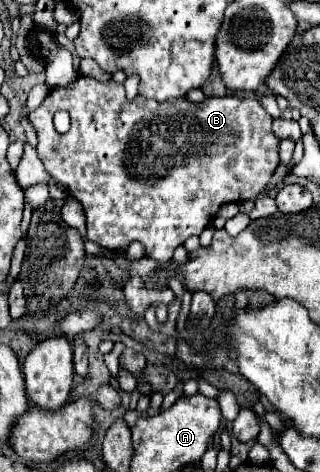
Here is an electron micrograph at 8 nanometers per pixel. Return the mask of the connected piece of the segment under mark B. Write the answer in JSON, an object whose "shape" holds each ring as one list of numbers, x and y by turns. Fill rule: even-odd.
{"shape":[[83,76,77,78,75,82,71,82,71,86,67,88,53,88,49,92,49,96,43,100,43,104,33,110,29,114,29,122,33,124,39,144,37,144,37,152,39,152,39,160,43,162,45,170,65,186,65,190,81,202,83,212,87,216,87,238,105,246,105,248,127,248,131,242,141,242,147,248,147,256,153,260,159,260,161,264,167,264,173,256,173,250,177,246,181,246,189,236,199,236,205,226,209,224,209,220,217,214,217,210,227,204,227,202,241,202,241,200,255,200,261,190,265,188,265,184,271,180,277,164,279,164,279,154,277,154,277,138,271,130,271,116,265,112,265,108,255,100,255,98,237,98,237,96,207,96,201,102,189,102,187,98,173,98,173,100,165,100,165,102,157,102,157,100,149,100,145,96,135,96,135,100,127,100,123,84,117,84,113,80,109,82,99,82,95,78],[57,110,65,110,71,116,71,128,65,134,57,134,55,126,53,126,53,114]]}

